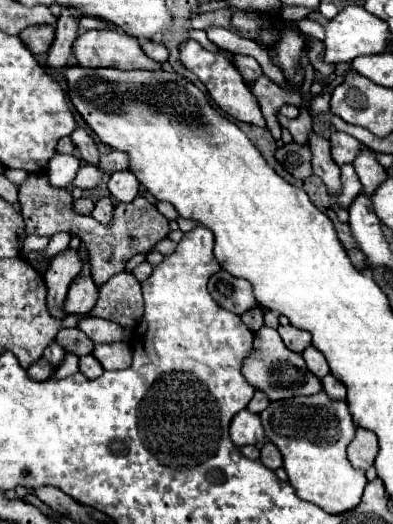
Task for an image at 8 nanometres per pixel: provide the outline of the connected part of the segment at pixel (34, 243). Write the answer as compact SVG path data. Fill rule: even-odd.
M27 235L27 237L25 237L25 241L23 241L21 255L23 255L23 257L27 257L27 255L29 255L29 253L33 253L33 251L41 251L41 249L45 249L45 247L47 247L47 243L49 243L49 239L47 239L47 237Z

